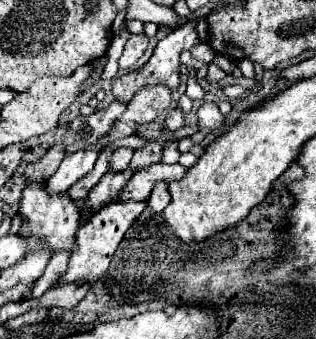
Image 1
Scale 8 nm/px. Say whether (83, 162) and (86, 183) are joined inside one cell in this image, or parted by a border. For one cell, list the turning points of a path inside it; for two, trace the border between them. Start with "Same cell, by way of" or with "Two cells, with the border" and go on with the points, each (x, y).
Two cells, with the border (68, 191), (77, 180), (86, 176), (94, 168), (101, 152)

